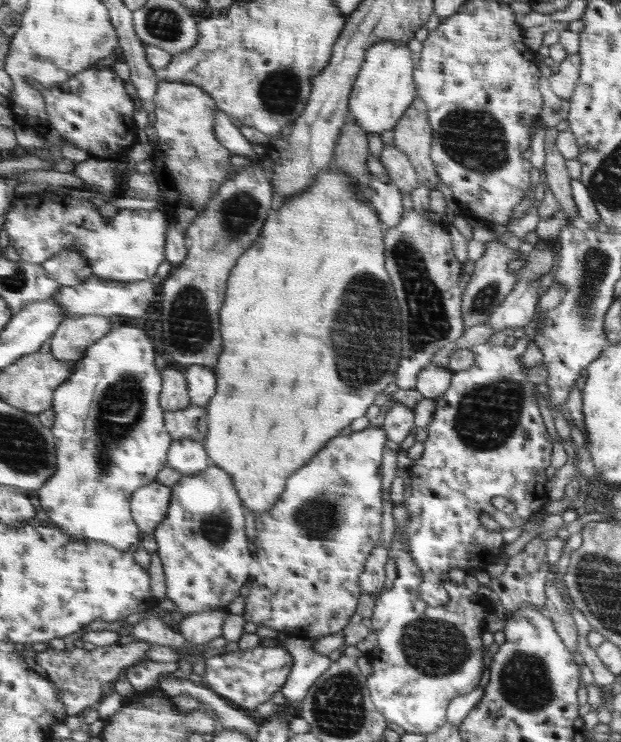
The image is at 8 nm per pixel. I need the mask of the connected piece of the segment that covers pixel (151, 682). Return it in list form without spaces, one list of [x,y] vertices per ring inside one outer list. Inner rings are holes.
[[[140,661],[126,670],[126,678],[135,690],[146,691],[155,688],[162,674],[172,674],[180,668],[174,662]]]

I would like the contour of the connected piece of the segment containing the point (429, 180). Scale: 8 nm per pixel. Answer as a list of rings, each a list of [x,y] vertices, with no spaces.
[[[416,95],[393,128],[393,142],[413,164],[420,184],[425,184],[432,191],[436,189],[439,177],[432,160],[433,129],[428,112],[425,101]]]

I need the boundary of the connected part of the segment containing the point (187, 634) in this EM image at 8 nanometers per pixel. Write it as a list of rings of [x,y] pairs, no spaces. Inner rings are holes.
[[[226,609],[193,612],[183,618],[180,634],[191,648],[204,645],[222,636],[222,624],[227,614]]]

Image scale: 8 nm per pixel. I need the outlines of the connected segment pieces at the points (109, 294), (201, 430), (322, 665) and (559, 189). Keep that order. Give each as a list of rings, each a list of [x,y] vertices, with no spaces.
[[[92,275],[85,283],[73,287],[62,287],[54,298],[61,304],[67,314],[67,319],[86,315],[100,316],[126,316],[140,318],[146,314],[152,298],[154,298],[155,285],[150,279],[136,283],[121,283],[108,281],[99,276]]]
[[[190,404],[176,412],[164,412],[165,429],[174,439],[202,442],[207,438],[208,416],[205,407]]]
[[[289,638],[283,644],[292,655],[294,664],[292,664],[292,674],[288,676],[284,686],[281,688],[281,693],[284,694],[286,702],[301,702],[307,695],[308,689],[328,670],[332,660],[327,656],[315,651],[313,644],[316,643],[317,638]]]
[[[549,127],[545,132],[544,146],[546,148],[545,174],[550,192],[558,200],[561,211],[566,213],[568,221],[579,215],[576,203],[571,193],[571,178],[566,170],[566,159],[557,150],[556,139],[558,131]]]

